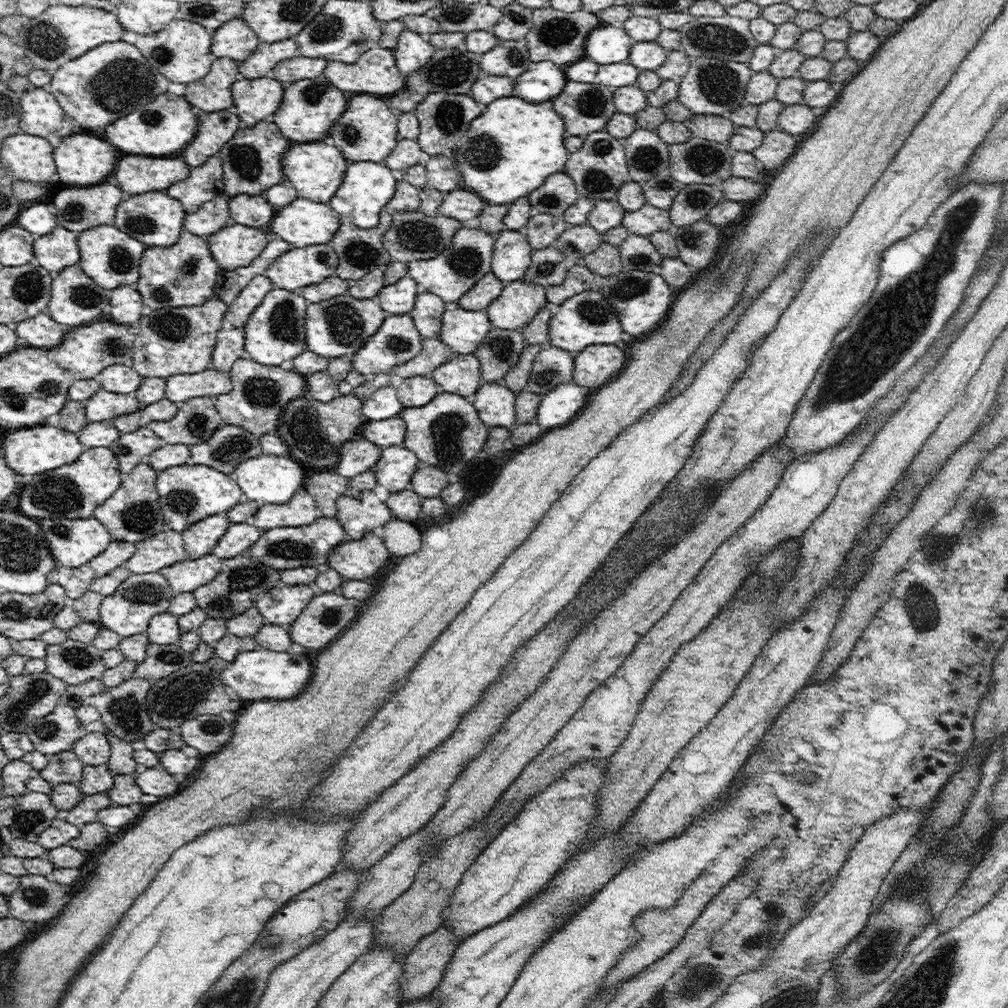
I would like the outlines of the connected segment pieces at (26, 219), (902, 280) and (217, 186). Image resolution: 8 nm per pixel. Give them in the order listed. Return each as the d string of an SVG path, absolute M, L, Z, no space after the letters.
M40 202L22 209L17 218L17 224L28 230L35 239L47 235L54 230L54 227L58 226L50 202Z
M970 181L963 187L955 190L936 210L934 214L928 218L928 222L917 230L912 232L910 236L906 236L902 240L891 244L887 250L883 253L881 260L881 271L876 282L876 288L872 292L872 296L867 300L867 303L858 310L856 316L850 321L848 327L843 328L834 336L834 342L832 342L832 348L828 351L828 354L824 356L824 362L818 368L808 390L804 392L804 398L800 400L790 424L785 432L785 436L782 439L788 447L788 453L791 454L791 462L802 458L802 456L808 456L808 454L819 451L820 449L834 446L838 444L842 439L846 439L846 436L862 422L862 418L868 414L868 410L874 406L874 402L882 396L888 394L888 390L892 388L892 384L896 382L896 378L912 366L924 352L926 348L940 336L944 329L944 324L956 313L956 310L961 306L961 300L964 296L965 288L969 285L969 280L979 267L979 260L987 252L987 248L992 240L992 234L994 234L994 228L996 228L996 216L1000 212L1000 200L1002 200L1002 194L1004 194L1004 183L1002 181L996 181L995 183L976 183L976 181Z
M212 156L202 166L194 167L186 180L167 188L168 196L178 199L187 214L196 212L206 201L225 194L221 158Z

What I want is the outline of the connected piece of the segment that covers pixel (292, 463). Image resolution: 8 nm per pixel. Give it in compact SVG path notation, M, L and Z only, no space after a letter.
M264 453L258 458L240 462L233 474L243 492L243 499L256 501L259 507L288 502L300 488L306 486L308 478L308 474L304 474L304 466L290 456L266 456Z

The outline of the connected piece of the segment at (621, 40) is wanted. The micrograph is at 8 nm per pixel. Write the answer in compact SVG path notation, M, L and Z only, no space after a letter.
M601 25L594 29L586 40L585 55L601 64L625 63L635 42L623 27Z

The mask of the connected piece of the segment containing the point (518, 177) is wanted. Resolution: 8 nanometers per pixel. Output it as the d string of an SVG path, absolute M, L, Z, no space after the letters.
M512 94L488 104L488 110L476 120L472 120L472 126L459 139L458 146L451 154L466 186L478 193L485 204L511 205L521 196L528 197L545 181L546 174L550 176L554 172L564 172L569 152L564 146L562 118L554 110L548 110L544 104L530 104Z

